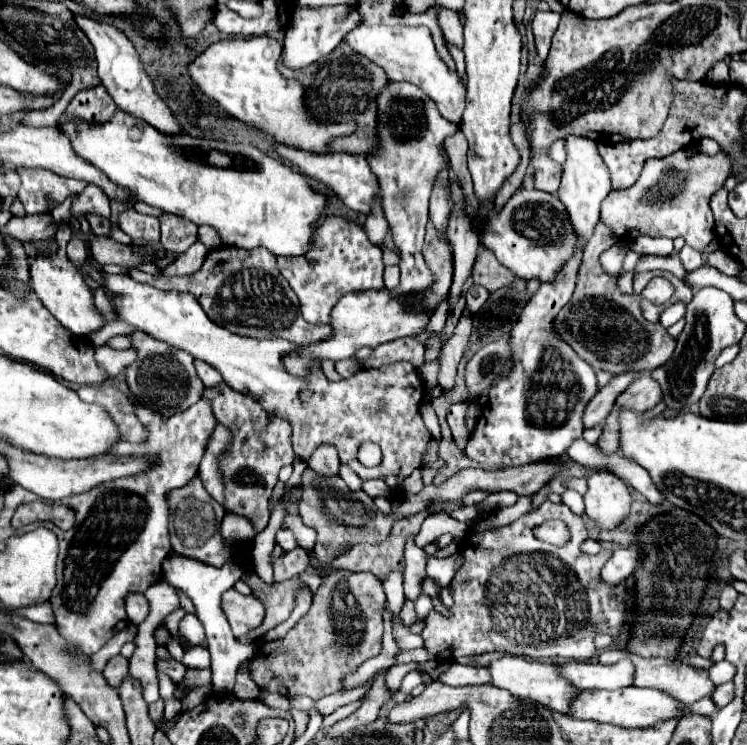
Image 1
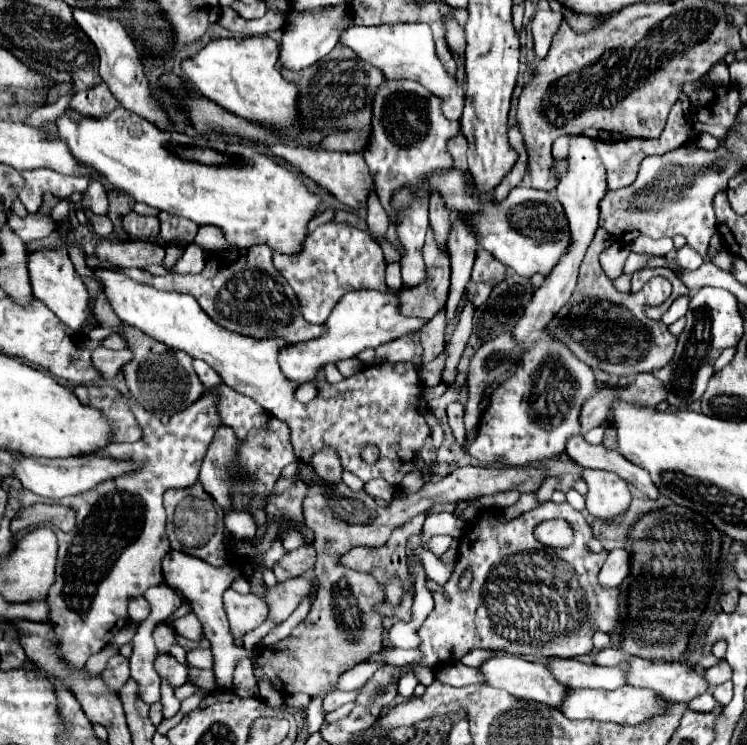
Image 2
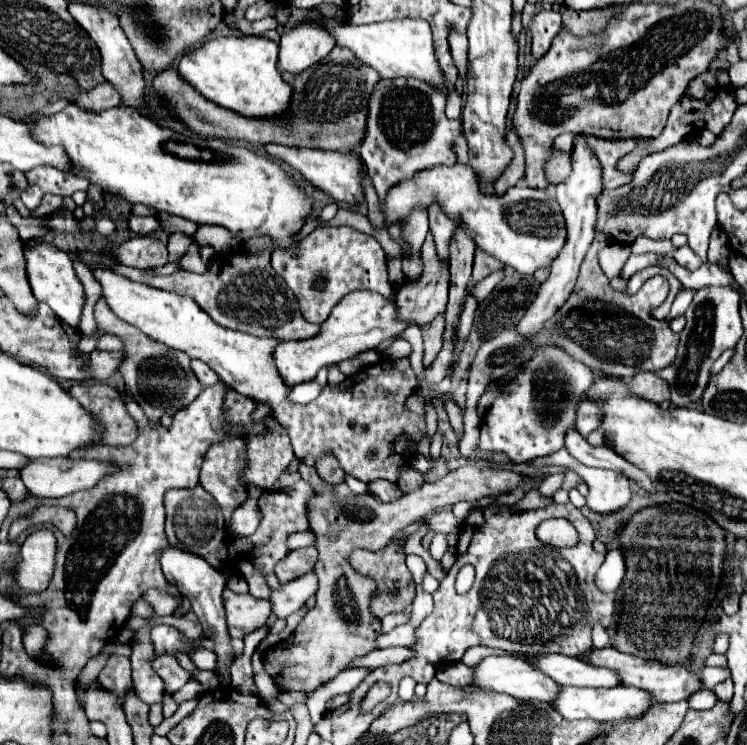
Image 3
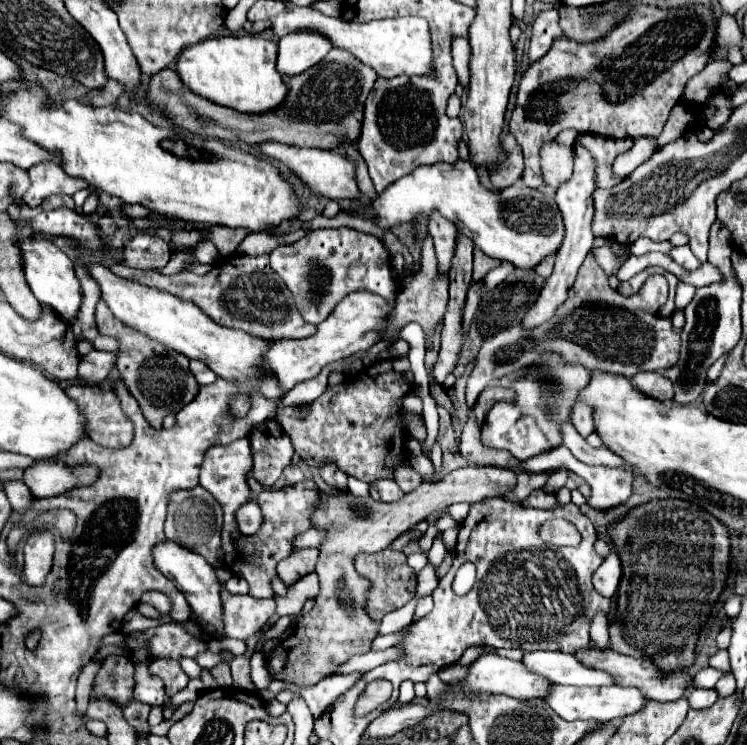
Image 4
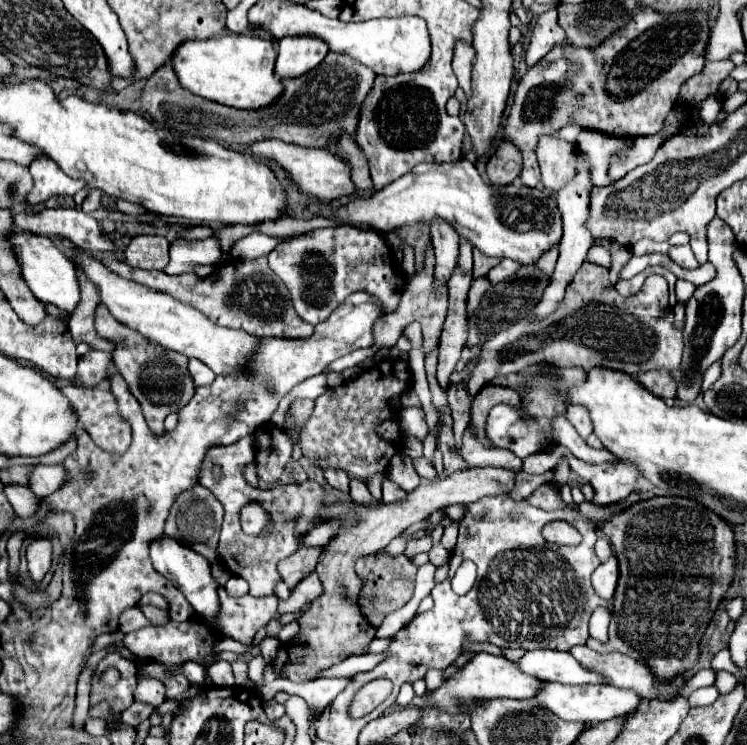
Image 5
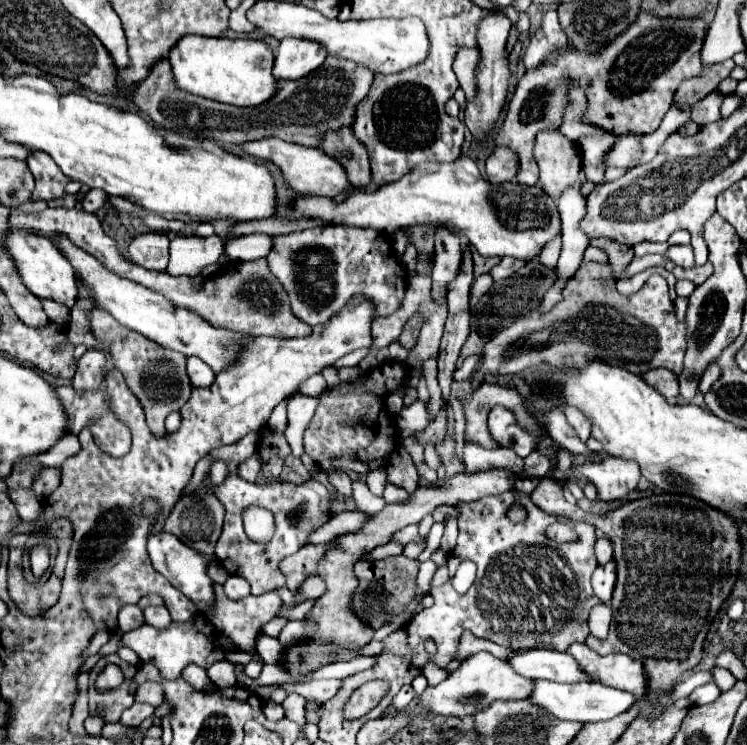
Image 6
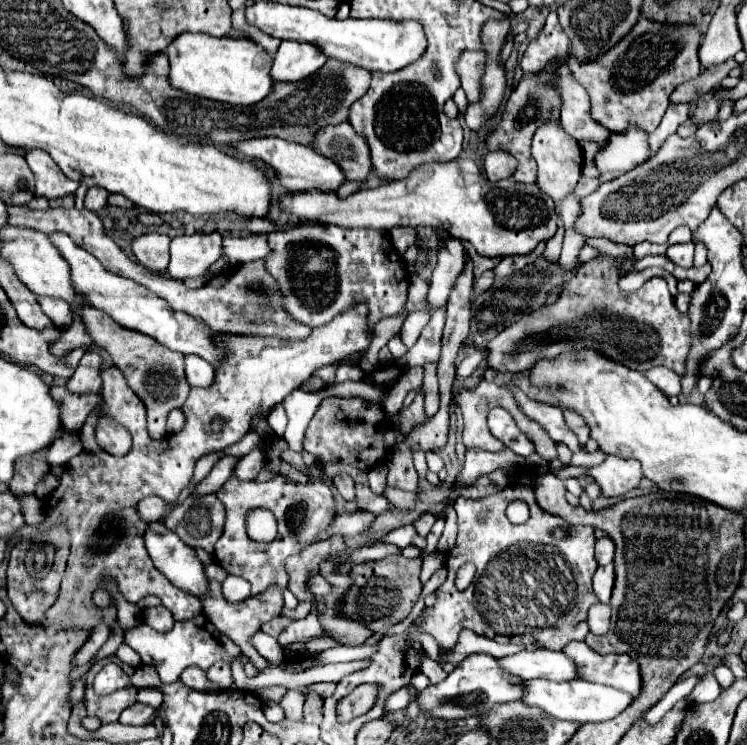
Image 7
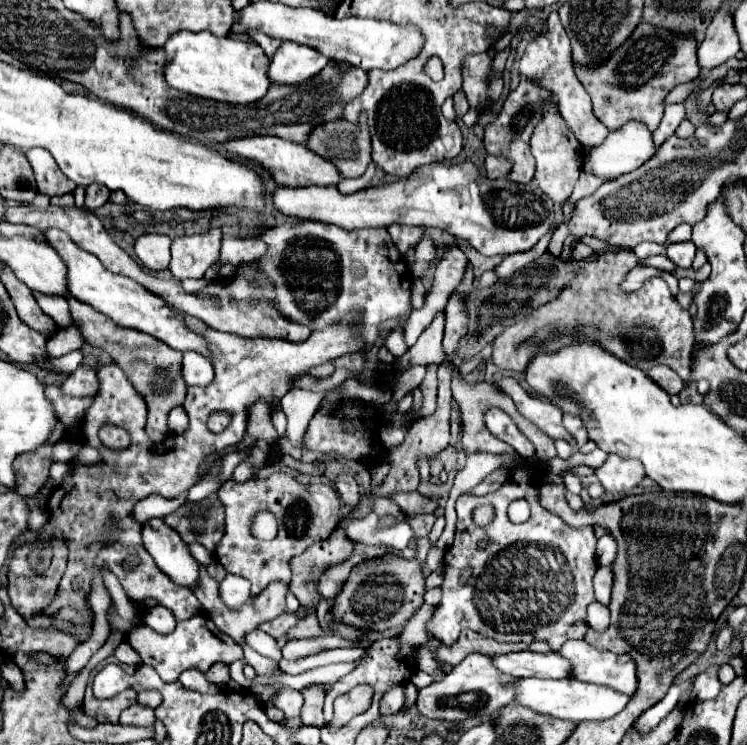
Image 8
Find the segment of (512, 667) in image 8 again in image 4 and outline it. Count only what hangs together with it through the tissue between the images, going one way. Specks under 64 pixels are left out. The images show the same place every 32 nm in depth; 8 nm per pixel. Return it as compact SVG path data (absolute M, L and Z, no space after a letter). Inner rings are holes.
M544 650L528 652L524 654L522 664L528 672L536 672L554 684L572 684L572 686L614 684L614 680L606 672L588 668L566 652L544 652Z

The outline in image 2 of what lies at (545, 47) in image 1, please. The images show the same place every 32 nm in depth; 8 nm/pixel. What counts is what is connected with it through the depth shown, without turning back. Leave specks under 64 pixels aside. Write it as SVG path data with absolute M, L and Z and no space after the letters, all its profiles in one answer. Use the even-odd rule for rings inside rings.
M538 10L534 14L530 30L532 30L532 36L534 36L534 54L536 54L536 58L544 58L546 56L554 32L560 28L560 22L562 22L562 14L560 12Z

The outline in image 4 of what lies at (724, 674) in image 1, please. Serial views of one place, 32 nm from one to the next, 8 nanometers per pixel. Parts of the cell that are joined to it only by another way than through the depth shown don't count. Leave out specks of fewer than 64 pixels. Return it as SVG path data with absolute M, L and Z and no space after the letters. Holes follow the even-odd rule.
M704 668L704 670L700 670L696 676L694 676L694 686L692 688L686 688L686 696L694 690L694 688L714 688L714 684L718 682L718 678L722 676L724 672L720 672L720 670L714 670L714 668Z

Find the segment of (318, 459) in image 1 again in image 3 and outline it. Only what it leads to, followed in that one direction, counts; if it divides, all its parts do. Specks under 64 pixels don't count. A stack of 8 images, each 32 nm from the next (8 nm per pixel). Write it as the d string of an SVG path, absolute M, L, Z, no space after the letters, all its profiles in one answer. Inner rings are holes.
M322 458L322 460L318 460L316 468L318 468L318 474L320 474L320 478L322 478L324 482L328 482L328 484L332 484L332 486L344 484L344 476L346 476L346 474L340 470L340 464L336 464L336 460L332 460L332 458Z

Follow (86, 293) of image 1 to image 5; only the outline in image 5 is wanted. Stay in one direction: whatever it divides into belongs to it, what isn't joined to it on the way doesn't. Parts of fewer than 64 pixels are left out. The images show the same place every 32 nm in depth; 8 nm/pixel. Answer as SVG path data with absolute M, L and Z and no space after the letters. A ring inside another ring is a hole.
M24 230L14 232L14 236L10 238L10 244L14 248L14 256L18 260L22 278L24 278L26 286L32 290L32 294L40 302L52 302L58 308L62 308L64 312L72 314L74 306L80 300L80 290L78 290L76 268L66 258L66 254L60 252L48 236L40 236L40 234L32 234L32 232L24 232Z

